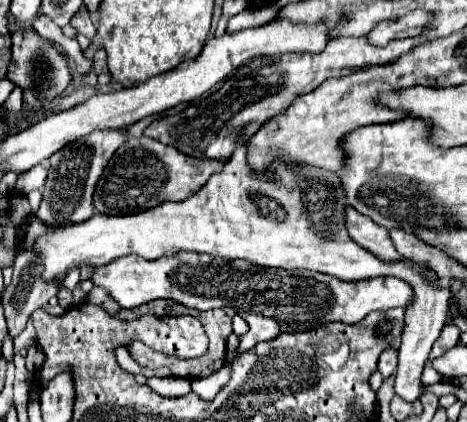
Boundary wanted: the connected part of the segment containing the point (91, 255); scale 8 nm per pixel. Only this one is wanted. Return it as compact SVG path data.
M239 144L225 168L211 176L197 194L183 202L163 202L147 212L129 216L93 214L85 222L63 226L47 226L39 218L31 218L17 240L19 250L31 250L39 258L39 264L43 264L41 278L57 284L63 284L65 276L83 264L105 266L127 254L155 260L177 250L211 254L227 260L241 258L263 268L313 270L347 282L373 276L403 278L411 284L417 298L411 306L406 306L395 394L405 402L419 400L423 390L423 366L433 342L445 326L447 300L451 294L449 286L431 286L427 276L435 274L427 268L427 264L415 264L411 260L385 262L355 244L345 228L343 208L347 204L335 172L319 172L319 168L283 168L279 170L277 180L253 176L255 174L245 162L245 144Z

